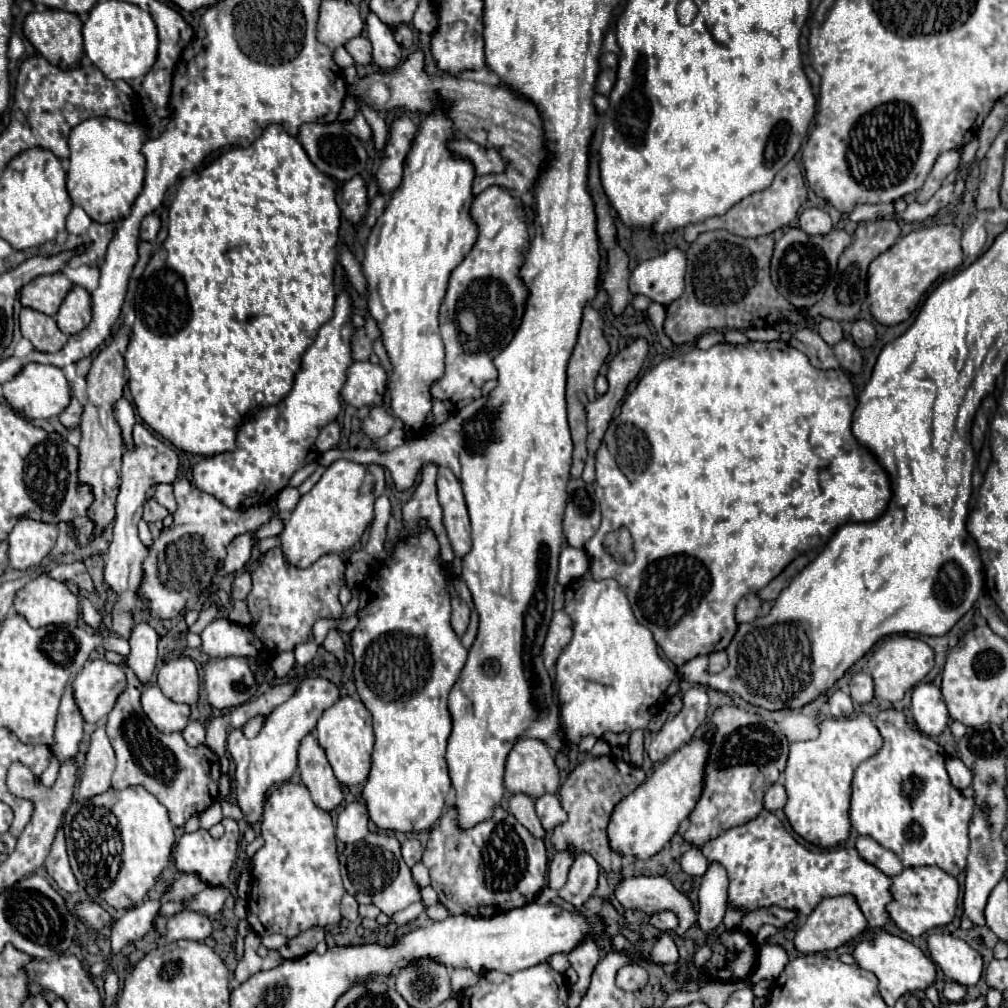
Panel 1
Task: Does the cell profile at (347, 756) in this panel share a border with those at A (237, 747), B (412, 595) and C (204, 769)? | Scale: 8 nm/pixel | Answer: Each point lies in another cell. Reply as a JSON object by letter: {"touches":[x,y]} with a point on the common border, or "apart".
{"A":{"touches":[323,712]},"B":{"touches":[374,736]},"C":"apart"}

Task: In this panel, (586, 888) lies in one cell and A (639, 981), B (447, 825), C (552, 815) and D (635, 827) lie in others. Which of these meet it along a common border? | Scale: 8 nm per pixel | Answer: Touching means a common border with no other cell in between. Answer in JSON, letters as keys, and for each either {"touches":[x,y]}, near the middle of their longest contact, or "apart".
{"A":"apart","B":{"touches":[539,893]},"C":"apart","D":"apart"}

